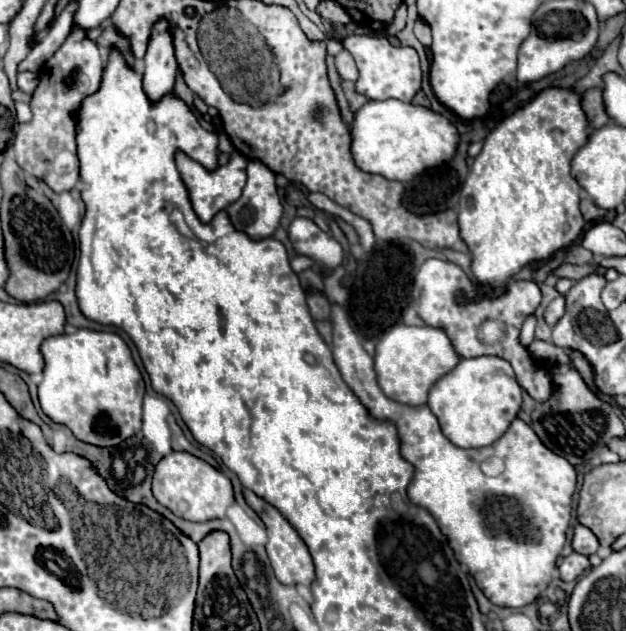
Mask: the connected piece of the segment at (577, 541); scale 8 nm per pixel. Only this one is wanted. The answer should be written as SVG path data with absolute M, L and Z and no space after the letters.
M578 524L576 530L574 530L572 548L574 548L574 552L578 552L578 554L592 556L592 554L596 554L596 550L600 548L600 542L598 542L598 538L592 534L592 530L588 530L586 526L580 526L580 524Z

